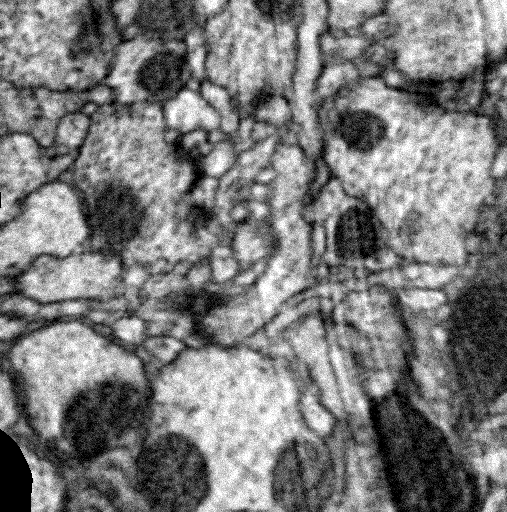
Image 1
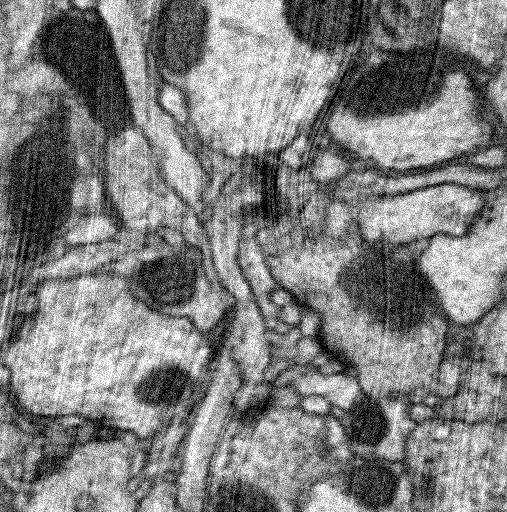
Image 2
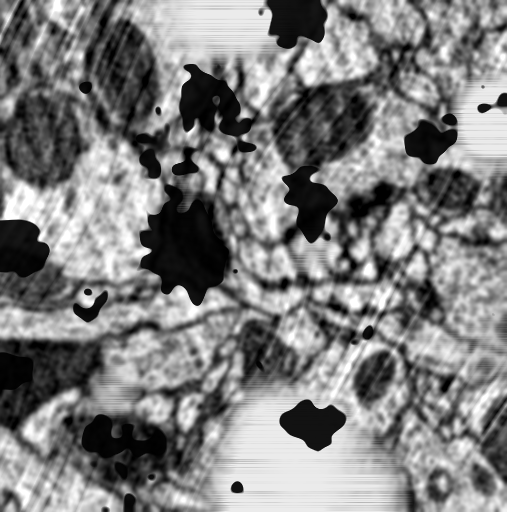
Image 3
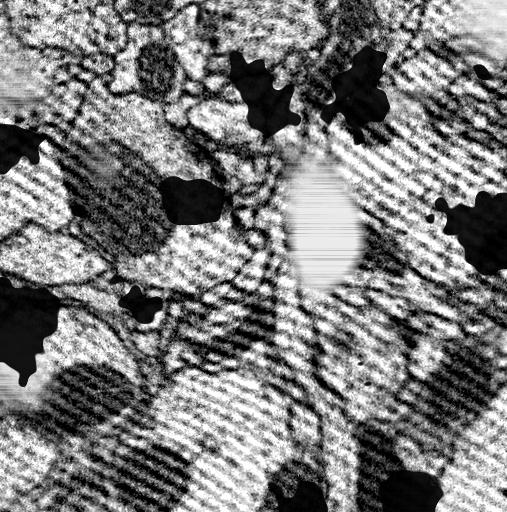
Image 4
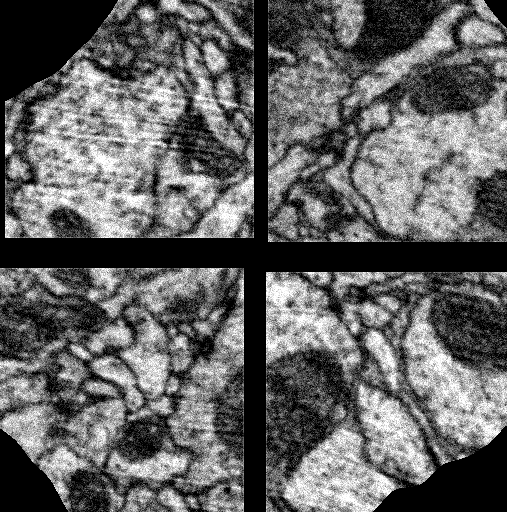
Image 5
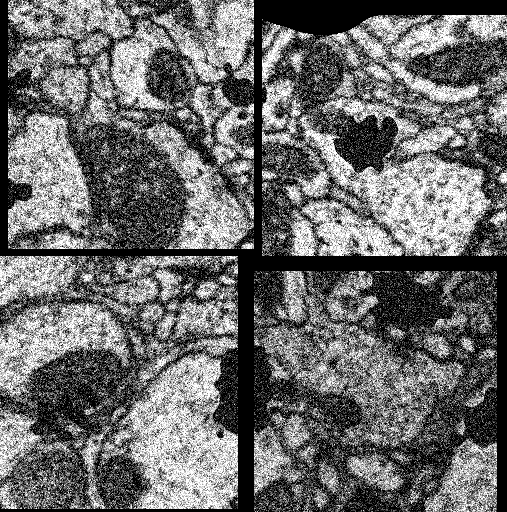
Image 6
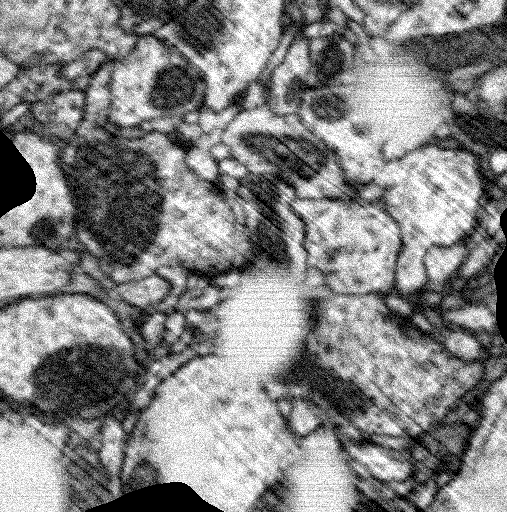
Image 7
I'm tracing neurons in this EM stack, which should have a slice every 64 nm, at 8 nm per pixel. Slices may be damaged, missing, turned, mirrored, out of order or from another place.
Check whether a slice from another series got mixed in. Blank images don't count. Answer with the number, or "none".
none

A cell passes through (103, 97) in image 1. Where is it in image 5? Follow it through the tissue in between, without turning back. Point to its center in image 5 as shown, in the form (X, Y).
(170, 497)

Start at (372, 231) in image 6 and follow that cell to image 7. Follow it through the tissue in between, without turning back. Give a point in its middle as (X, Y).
(355, 246)

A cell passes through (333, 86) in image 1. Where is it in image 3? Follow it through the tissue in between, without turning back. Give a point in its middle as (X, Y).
(428, 389)

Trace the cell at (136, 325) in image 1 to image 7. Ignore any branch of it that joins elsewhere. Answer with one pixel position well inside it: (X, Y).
(176, 322)

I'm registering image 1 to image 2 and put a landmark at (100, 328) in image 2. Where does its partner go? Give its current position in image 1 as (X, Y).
(409, 205)

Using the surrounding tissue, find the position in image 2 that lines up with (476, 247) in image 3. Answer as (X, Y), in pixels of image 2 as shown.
(313, 450)

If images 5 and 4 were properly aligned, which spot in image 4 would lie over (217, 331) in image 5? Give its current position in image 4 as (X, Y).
(229, 210)

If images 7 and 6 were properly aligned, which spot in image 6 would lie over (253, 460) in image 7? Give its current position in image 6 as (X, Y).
(230, 464)

